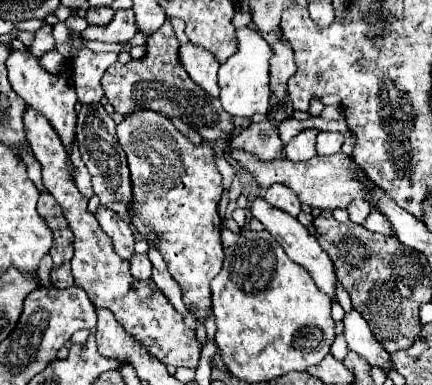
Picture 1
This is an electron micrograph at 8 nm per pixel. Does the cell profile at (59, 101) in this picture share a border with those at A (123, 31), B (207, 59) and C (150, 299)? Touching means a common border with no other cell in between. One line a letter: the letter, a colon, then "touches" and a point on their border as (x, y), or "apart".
A: apart
B: apart
C: touches (50, 126)

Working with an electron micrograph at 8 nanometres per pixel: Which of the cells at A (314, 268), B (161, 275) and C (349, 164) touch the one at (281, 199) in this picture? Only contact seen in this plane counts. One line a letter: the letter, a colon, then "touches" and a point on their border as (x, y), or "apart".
A: touches (279, 208)
B: apart
C: touches (288, 188)

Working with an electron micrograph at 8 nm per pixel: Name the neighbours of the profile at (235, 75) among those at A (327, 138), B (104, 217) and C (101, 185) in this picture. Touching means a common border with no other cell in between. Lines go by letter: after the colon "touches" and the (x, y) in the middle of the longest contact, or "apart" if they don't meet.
A: apart
B: apart
C: apart

